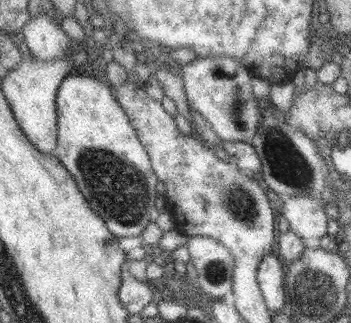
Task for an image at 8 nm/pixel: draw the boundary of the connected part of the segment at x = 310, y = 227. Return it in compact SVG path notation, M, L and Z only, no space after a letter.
M290 197L284 199L283 216L288 220L290 229L306 239L320 240L327 235L327 213L322 201L311 197Z

